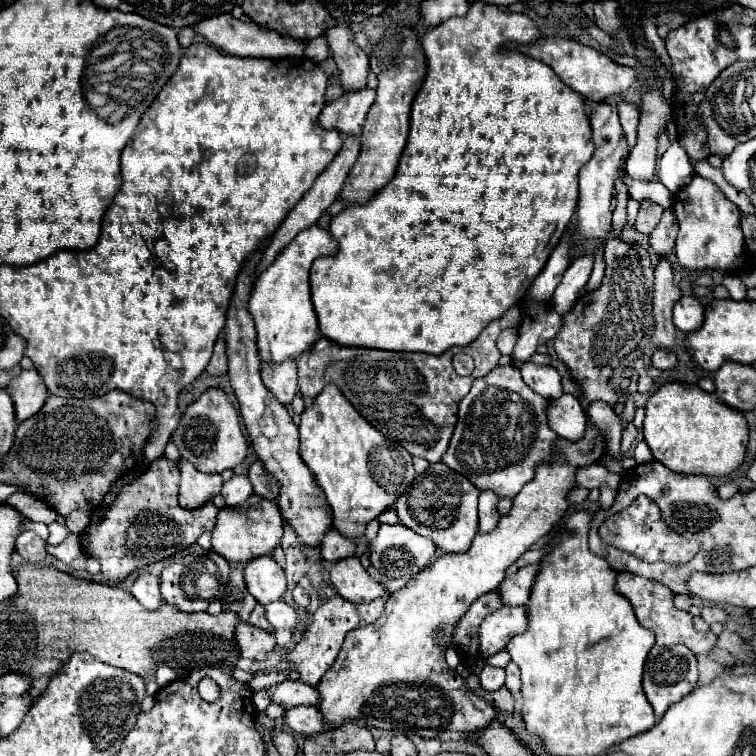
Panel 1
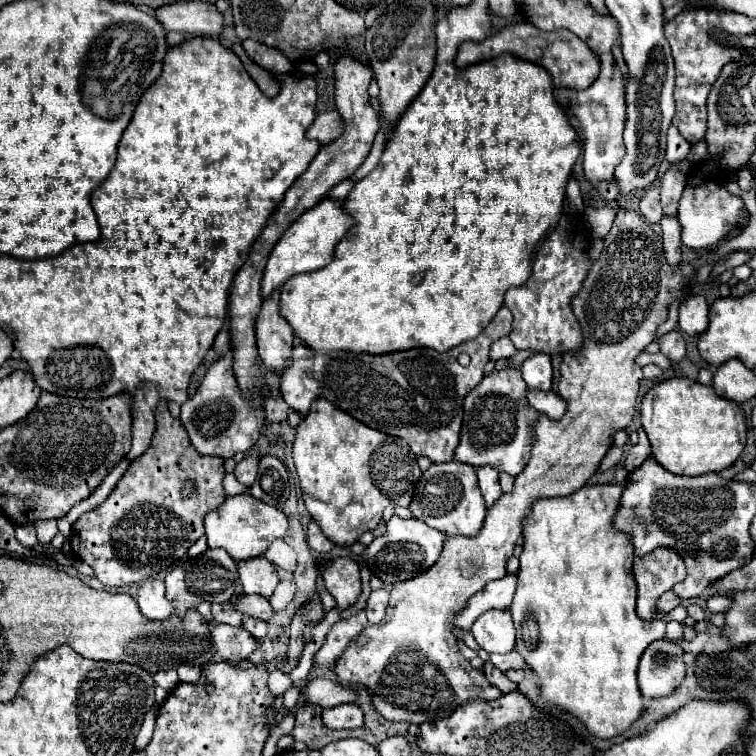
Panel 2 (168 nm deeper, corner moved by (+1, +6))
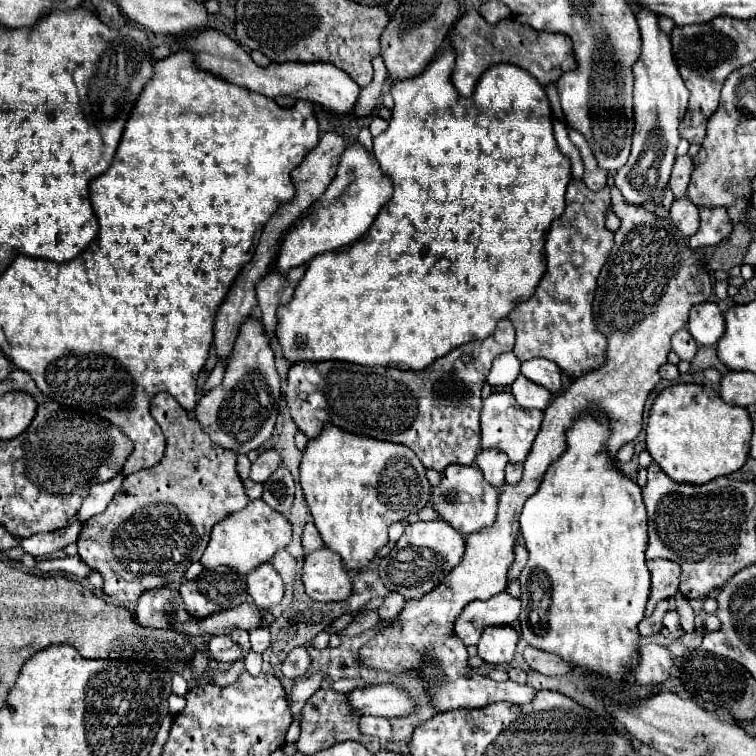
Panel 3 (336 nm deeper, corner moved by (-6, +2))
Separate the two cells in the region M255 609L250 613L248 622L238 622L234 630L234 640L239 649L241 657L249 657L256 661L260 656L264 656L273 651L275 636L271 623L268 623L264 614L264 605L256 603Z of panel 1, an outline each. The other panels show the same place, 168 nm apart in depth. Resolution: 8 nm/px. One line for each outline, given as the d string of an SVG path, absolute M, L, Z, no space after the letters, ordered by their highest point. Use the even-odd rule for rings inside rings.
M261 603L256 604L257 605L255 605L253 612L250 613L248 619L249 624L253 627L258 627L259 630L272 632L273 628L271 623L268 623L267 618L265 618L264 605L261 605Z
M238 622L234 630L234 640L239 649L241 657L249 657L256 661L260 656L264 656L273 651L275 645L275 636L272 632L259 630L253 627L249 622Z

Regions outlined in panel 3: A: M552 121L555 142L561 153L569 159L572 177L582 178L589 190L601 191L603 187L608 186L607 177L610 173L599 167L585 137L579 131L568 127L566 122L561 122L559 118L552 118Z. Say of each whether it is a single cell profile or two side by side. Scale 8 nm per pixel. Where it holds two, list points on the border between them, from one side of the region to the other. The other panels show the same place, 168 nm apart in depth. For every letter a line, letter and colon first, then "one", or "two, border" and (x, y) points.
A: two, border (567, 126), (568, 136), (578, 150), (582, 161), (582, 178)

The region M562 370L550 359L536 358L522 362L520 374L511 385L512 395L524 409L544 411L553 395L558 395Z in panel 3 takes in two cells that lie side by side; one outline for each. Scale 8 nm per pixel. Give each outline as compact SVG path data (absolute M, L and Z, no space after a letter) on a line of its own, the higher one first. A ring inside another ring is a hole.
M536 358L522 362L520 374L537 383L541 388L547 389L552 395L558 395L561 386L562 370L550 359Z
M519 374L517 379L511 385L511 392L519 406L524 409L540 409L544 411L550 402L552 402L553 395L545 388L533 383L530 379Z

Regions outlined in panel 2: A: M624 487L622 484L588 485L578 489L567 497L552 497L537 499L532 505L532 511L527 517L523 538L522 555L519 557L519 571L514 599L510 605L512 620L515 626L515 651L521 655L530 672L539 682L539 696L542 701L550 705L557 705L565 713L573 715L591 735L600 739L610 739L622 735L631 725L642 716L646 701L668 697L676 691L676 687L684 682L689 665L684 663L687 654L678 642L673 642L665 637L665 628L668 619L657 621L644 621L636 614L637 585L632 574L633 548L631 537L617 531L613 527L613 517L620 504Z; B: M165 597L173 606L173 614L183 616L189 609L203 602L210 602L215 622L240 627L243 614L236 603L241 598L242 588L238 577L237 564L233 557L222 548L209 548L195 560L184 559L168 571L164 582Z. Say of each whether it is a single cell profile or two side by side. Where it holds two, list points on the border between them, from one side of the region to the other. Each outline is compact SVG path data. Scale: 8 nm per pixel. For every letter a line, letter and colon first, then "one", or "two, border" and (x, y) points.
A: two, border (665, 638), (654, 640), (639, 658), (636, 669), (636, 681), (639, 692), (646, 700)
B: two, border (241, 592), (235, 592), (226, 600), (212, 604)

